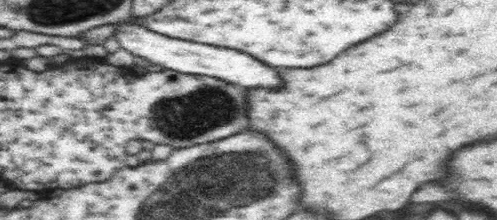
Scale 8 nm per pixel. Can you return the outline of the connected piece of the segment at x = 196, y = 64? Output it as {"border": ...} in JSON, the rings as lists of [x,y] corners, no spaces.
{"border":[[[130,22],[118,23],[118,31],[114,33],[114,36],[119,41],[120,47],[130,53],[178,73],[214,77],[228,84],[242,87],[246,91],[256,89],[280,91],[286,87],[286,81],[283,79],[282,72],[278,72],[278,68],[270,66],[242,50],[172,39],[150,31],[144,25],[133,25]]]}

